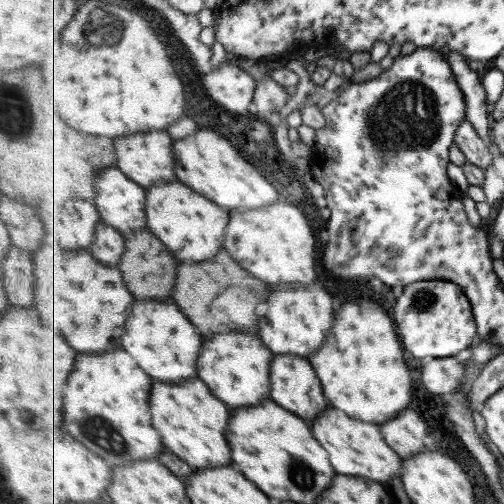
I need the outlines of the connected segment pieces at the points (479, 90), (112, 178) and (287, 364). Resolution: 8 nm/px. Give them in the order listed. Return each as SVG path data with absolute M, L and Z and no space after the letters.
M461 53L445 54L454 69L455 79L466 96L467 121L474 124L479 136L490 140L491 122L489 122L489 103L486 89L482 84L482 76L469 68L469 58Z
M118 166L105 168L98 174L97 198L94 199L102 220L111 224L124 236L134 234L133 232L148 228L147 224L147 190L137 184L124 173Z
M275 354L271 364L271 398L309 423L317 421L321 412L329 407L318 372L311 361L303 356Z

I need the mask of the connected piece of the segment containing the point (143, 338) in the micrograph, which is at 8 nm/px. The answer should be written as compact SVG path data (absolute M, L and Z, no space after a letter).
M136 299L126 327L122 347L134 356L139 367L150 373L153 380L183 384L199 377L198 358L202 352L204 335L173 299Z

